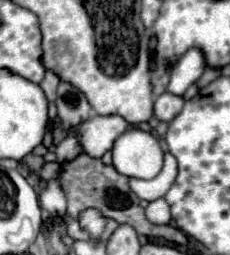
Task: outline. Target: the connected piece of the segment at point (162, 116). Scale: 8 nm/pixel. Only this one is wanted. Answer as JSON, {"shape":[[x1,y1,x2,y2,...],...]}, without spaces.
{"shape":[[164,91,154,101,154,115,160,121,170,121,170,119,174,119,180,113,182,107,184,107,184,99,180,95,172,95,172,93]]}

